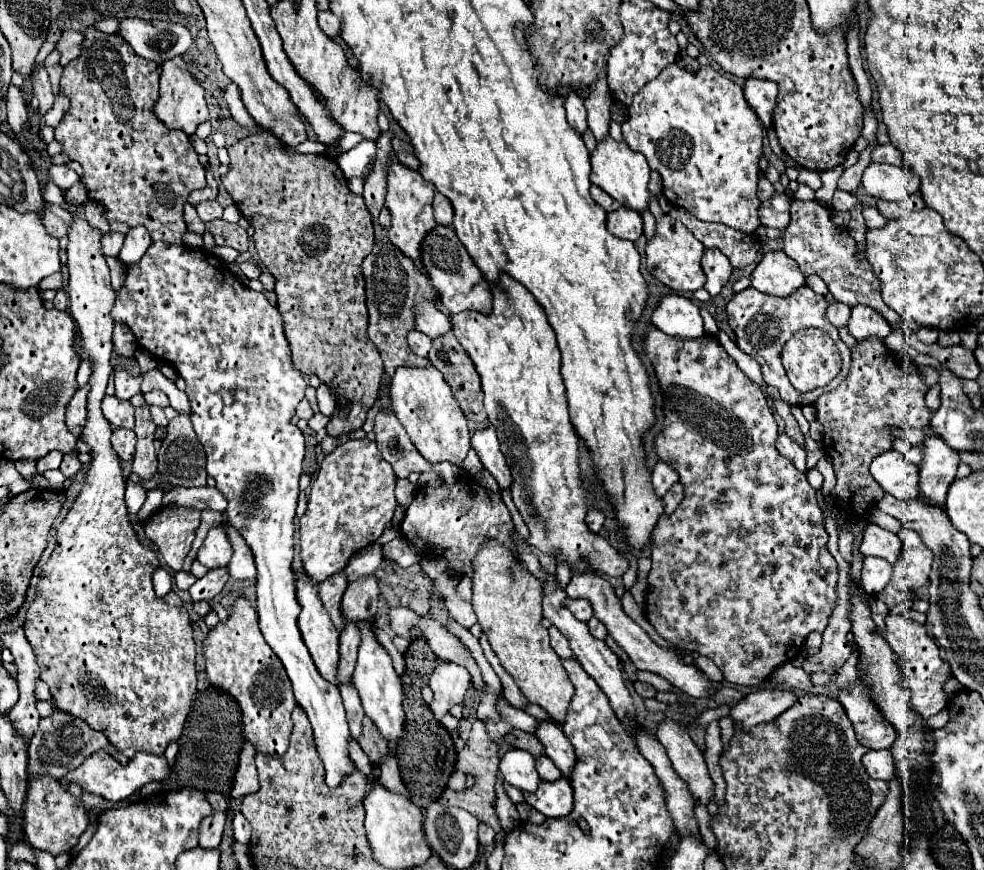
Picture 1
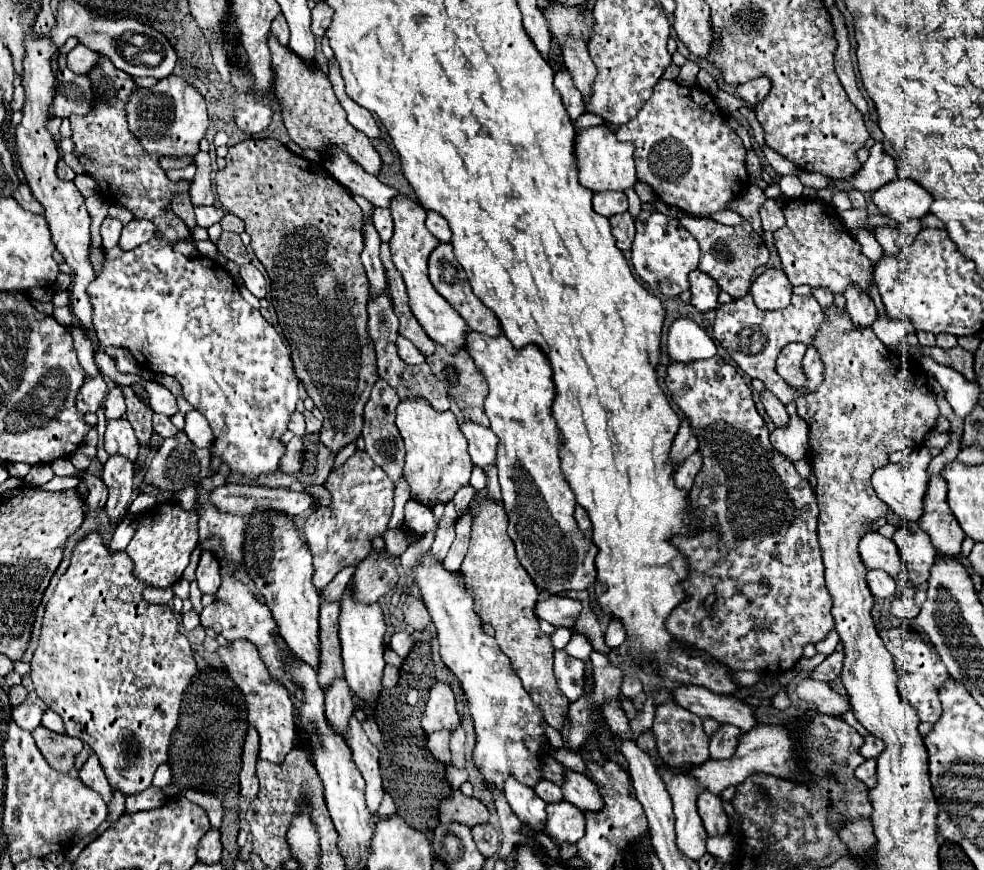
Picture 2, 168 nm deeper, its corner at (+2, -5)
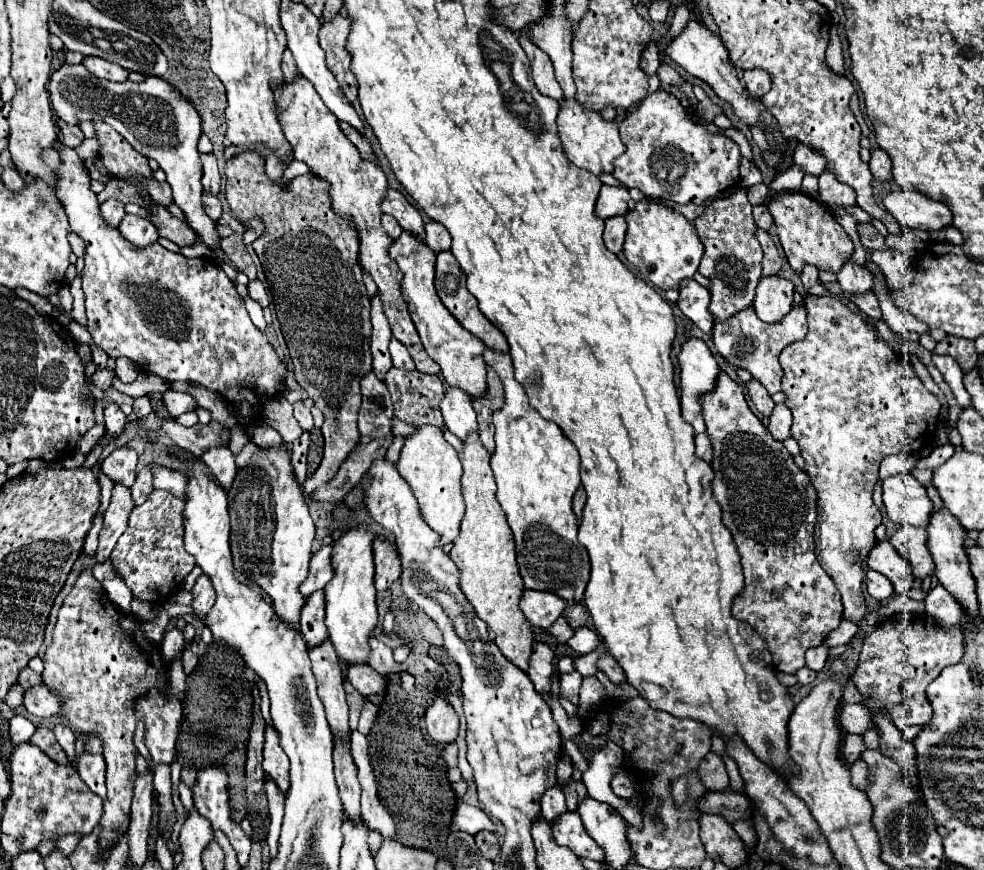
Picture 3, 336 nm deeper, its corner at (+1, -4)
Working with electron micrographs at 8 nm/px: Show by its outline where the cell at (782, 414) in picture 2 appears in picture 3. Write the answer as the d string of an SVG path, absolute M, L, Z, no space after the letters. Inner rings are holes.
M748 381L746 383L746 389L748 389L748 395L750 395L750 399L752 399L752 403L756 405L756 409L762 413L762 415L770 415L772 413L772 409L774 409L774 401L772 401L772 397L768 395L768 391L762 387L762 383L758 383L758 381Z

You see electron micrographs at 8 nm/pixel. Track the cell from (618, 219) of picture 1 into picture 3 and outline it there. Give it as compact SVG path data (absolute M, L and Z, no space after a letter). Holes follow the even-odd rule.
M612 217L604 221L604 243L608 251L622 255L622 245L624 245L624 233L626 233L626 221L624 217Z

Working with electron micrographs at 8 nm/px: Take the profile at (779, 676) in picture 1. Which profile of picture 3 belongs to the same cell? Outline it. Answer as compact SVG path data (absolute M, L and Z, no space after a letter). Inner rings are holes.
M844 705L840 707L840 725L848 733L864 735L866 731L874 729L874 721L870 711L864 705Z

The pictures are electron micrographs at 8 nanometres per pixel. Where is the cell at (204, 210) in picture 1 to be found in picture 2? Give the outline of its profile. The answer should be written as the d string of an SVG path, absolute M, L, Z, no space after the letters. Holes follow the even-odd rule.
M195 206L195 216L197 216L197 226L209 228L215 222L219 222L225 216L225 212L217 206Z

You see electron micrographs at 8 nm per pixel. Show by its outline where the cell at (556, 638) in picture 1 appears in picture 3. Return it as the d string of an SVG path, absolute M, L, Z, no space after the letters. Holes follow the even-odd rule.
M572 671L572 673L568 673L568 675L560 675L562 695L564 695L570 703L574 703L574 705L578 705L578 689L580 689L580 683L582 683L582 677L580 677L576 671Z

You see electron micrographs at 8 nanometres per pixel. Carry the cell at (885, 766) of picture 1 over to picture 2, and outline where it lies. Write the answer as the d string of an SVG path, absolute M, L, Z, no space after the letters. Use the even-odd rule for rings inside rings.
M871 758L871 760L865 760L857 770L855 770L857 778L861 782L865 782L869 788L873 788L877 784L877 762Z

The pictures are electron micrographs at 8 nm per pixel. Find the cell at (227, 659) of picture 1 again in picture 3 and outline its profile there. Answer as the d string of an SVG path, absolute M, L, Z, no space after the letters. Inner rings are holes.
M274 727L266 729L266 745L264 745L264 771L276 781L278 789L282 793L288 793L290 779L288 779L288 761L286 753L282 753L282 747L278 745L278 733L274 733Z

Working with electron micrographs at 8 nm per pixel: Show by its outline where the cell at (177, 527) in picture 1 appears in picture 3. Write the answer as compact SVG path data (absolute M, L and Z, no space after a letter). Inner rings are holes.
M152 491L146 503L132 509L128 529L120 535L110 561L138 601L156 605L176 593L196 565L182 545L182 499L166 491Z

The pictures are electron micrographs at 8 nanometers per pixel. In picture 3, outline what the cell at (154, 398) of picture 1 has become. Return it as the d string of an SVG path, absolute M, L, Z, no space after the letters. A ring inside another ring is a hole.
M170 389L170 391L164 393L164 407L166 407L166 411L176 419L176 417L182 415L182 413L196 411L198 403L196 403L196 399L194 399L192 395Z

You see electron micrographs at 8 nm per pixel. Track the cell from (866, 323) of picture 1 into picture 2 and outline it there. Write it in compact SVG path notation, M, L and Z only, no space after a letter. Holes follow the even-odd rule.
M851 286L849 290L845 290L843 296L847 298L845 310L847 310L853 326L859 330L871 328L873 322L877 320L877 308L875 308L873 300L867 294L861 294L861 290L857 290L857 286Z

